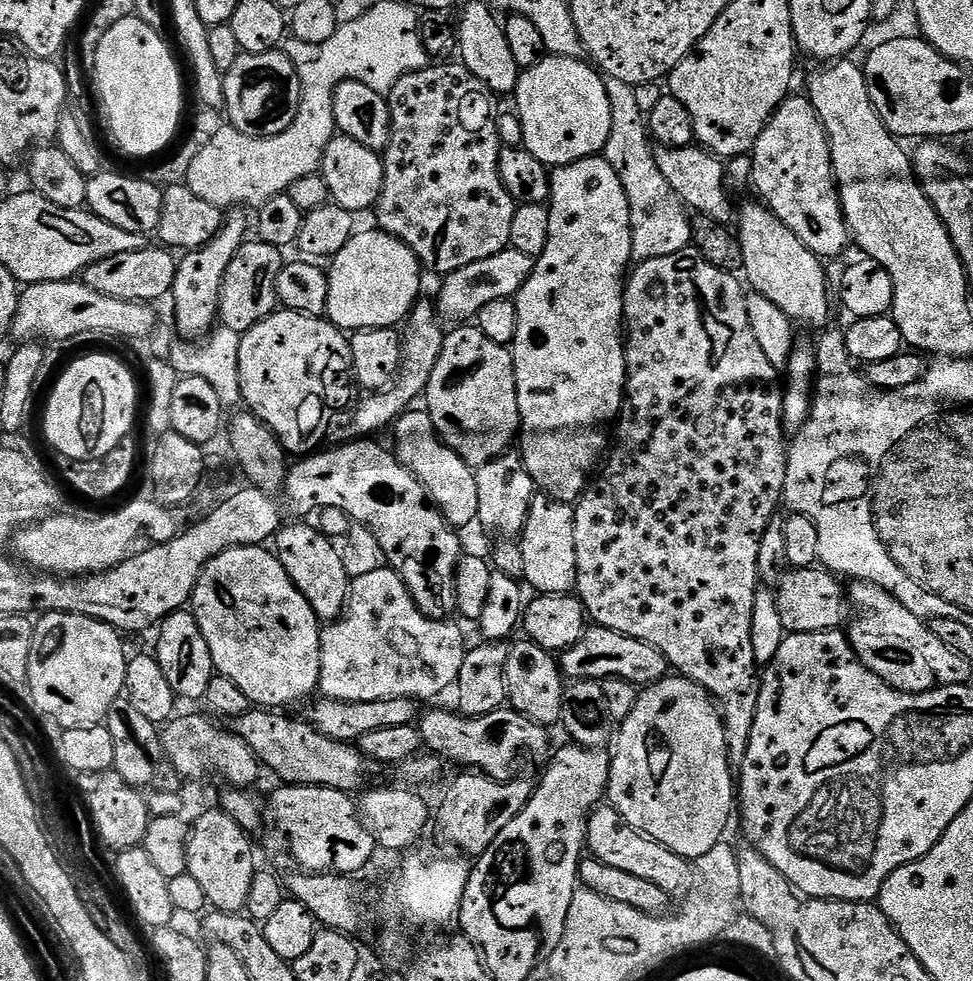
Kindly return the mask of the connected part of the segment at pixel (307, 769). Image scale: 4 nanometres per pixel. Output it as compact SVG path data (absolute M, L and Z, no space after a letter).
M256 706L246 714L231 717L230 730L242 738L261 765L267 771L269 768L285 785L309 784L315 788L333 788L339 792L356 794L369 783L370 764L359 747L326 738L326 734L318 731L307 719L291 720L284 715L288 714Z

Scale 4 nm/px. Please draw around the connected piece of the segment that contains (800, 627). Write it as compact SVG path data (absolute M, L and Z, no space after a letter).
M820 566L810 568L792 568L782 578L779 588L775 589L776 596L776 616L780 619L780 624L785 629L785 633L793 632L831 632L840 630L849 623L850 601L845 585L840 585L841 581L833 573Z

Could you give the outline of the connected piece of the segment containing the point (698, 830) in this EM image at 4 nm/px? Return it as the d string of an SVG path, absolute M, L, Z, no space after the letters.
M669 674L658 683L647 685L637 695L634 702L634 710L630 710L628 717L619 721L618 731L614 736L614 748L615 744L616 756L614 752L614 763L608 775L606 796L610 801L611 807L616 808L618 814L622 814L622 818L626 818L626 822L630 822L630 826L634 826L642 834L662 842L662 846L674 850L674 854L683 856L689 862L695 862L700 856L709 853L716 843L725 839L726 834L724 834L724 831L727 830L732 816L734 820L734 805L738 800L738 788L734 783L734 765L728 758L724 717L721 716L716 701L712 699L712 696L702 685L696 684L694 681L688 680L685 676L679 674Z

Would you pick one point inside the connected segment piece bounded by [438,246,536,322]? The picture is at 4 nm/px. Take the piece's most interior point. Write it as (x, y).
(464, 292)

